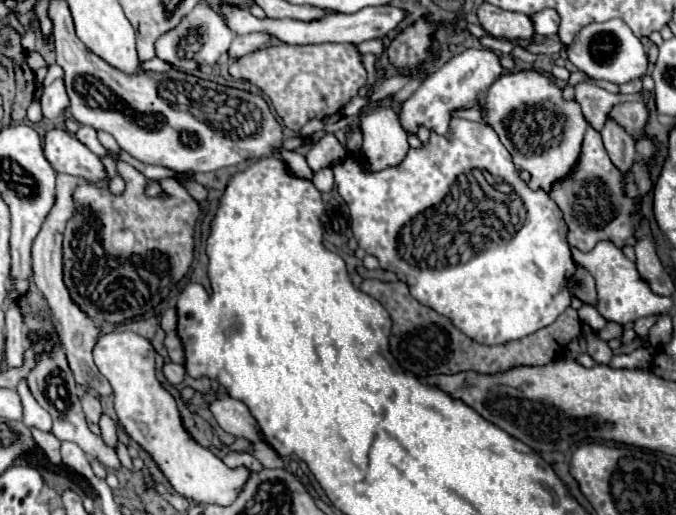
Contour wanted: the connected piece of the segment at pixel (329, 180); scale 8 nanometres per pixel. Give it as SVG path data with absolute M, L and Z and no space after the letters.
M326 167L326 171L318 171L318 175L314 175L312 183L314 183L322 193L332 191L332 187L334 187L334 173L332 173L332 169Z

